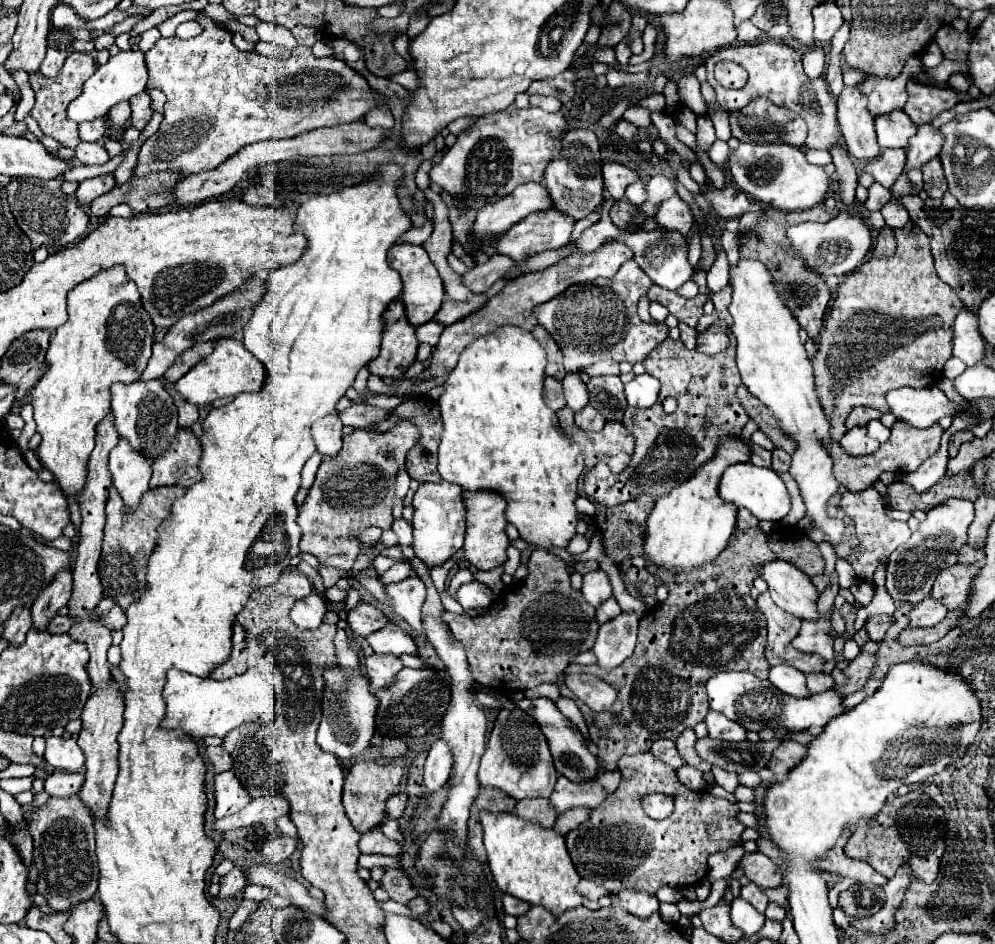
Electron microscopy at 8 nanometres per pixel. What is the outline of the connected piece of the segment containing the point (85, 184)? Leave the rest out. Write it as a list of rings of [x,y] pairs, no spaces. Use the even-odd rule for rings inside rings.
[[[113,172],[103,174],[103,176],[99,176],[99,178],[83,180],[83,182],[79,184],[79,188],[77,188],[77,198],[79,198],[79,202],[85,204],[85,202],[91,202],[93,198],[97,198],[97,196],[109,192],[111,188],[115,188],[115,176],[113,176]]]

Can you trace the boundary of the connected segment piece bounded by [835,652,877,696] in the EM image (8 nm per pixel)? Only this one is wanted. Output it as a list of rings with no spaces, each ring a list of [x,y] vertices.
[[[861,652],[861,654],[849,664],[849,668],[845,670],[847,684],[845,684],[845,686],[835,686],[835,690],[841,692],[843,696],[849,696],[849,694],[855,694],[857,690],[861,690],[861,688],[867,684],[869,676],[871,676],[871,672],[873,672],[873,668],[875,668],[875,662],[877,662],[877,660],[875,660],[873,654]]]

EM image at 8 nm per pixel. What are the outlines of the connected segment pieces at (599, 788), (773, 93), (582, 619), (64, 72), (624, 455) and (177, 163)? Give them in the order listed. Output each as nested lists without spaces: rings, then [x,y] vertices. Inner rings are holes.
[[[619,770],[599,772],[599,776],[585,782],[571,782],[569,778],[559,776],[555,790],[551,794],[551,802],[559,814],[571,806],[595,808],[619,786],[619,782],[621,782]]]
[[[767,40],[767,42],[757,42],[757,44],[739,44],[739,46],[719,48],[707,58],[705,66],[707,66],[707,80],[715,90],[715,102],[725,112],[741,110],[755,98],[767,98],[769,102],[775,102],[777,106],[795,110],[797,114],[803,116],[803,120],[809,126],[805,148],[825,148],[827,150],[831,144],[839,142],[841,134],[839,134],[839,124],[837,124],[837,116],[835,116],[837,104],[835,104],[835,98],[831,96],[831,92],[827,88],[827,82],[823,78],[811,80],[803,72],[801,52],[791,48],[789,44]],[[717,58],[719,60],[733,60],[733,62],[741,64],[749,72],[749,82],[741,90],[723,88],[713,78],[713,66],[717,64]]]
[[[533,550],[529,558],[529,574],[525,582],[515,584],[509,592],[503,594],[503,600],[497,600],[501,604],[493,604],[485,614],[481,616],[463,616],[463,614],[451,614],[445,612],[443,620],[449,624],[453,636],[463,642],[467,650],[467,662],[469,670],[475,678],[475,682],[487,686],[487,688],[507,688],[511,692],[515,690],[529,690],[543,682],[557,682],[557,674],[569,664],[571,652],[581,652],[579,648],[593,648],[597,638],[597,616],[595,608],[589,606],[579,590],[571,588],[569,570],[567,564],[547,552],[547,550]]]
[[[71,52],[65,58],[65,64],[55,78],[45,78],[43,74],[31,74],[29,76],[29,82],[31,82],[33,92],[35,92],[35,106],[31,110],[31,116],[39,122],[39,128],[45,136],[51,136],[53,140],[57,140],[65,148],[75,148],[81,142],[79,134],[77,134],[77,124],[67,118],[67,106],[81,94],[83,82],[93,72],[95,72],[95,60],[91,54]]]
[[[561,408],[557,412],[559,426],[577,440],[581,454],[585,456],[585,470],[595,466],[597,462],[605,462],[611,472],[621,472],[623,468],[629,466],[635,450],[635,438],[627,432],[623,422],[607,422],[603,430],[599,432],[589,432],[589,430],[577,430],[573,422],[573,412],[571,408]]]
[[[199,16],[199,24],[205,26],[197,38],[161,38],[145,52],[145,64],[149,72],[149,86],[159,88],[165,96],[165,118],[159,130],[145,140],[139,152],[135,174],[145,176],[151,172],[175,170],[181,174],[199,174],[213,170],[227,158],[237,154],[243,146],[269,140],[269,138],[293,138],[315,128],[331,128],[345,122],[357,122],[367,110],[383,102],[367,84],[367,80],[337,58],[315,58],[311,48],[299,46],[287,60],[273,60],[257,52],[243,52],[231,42],[231,34],[207,18]]]

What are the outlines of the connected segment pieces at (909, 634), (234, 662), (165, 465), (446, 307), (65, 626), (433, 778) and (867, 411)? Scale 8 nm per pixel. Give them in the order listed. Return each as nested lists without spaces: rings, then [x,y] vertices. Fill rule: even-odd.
[[[959,608],[959,610],[951,610],[949,614],[947,614],[947,618],[943,620],[943,622],[939,622],[937,626],[933,626],[933,628],[915,628],[915,630],[905,630],[903,634],[901,634],[901,638],[899,638],[899,642],[903,644],[903,646],[917,646],[917,644],[929,644],[929,642],[935,642],[935,640],[941,640],[955,624],[957,624],[957,620],[961,618],[959,614],[961,614],[963,610]]]
[[[235,624],[233,626],[233,652],[231,658],[225,662],[225,666],[219,666],[211,678],[215,680],[225,680],[231,676],[239,676],[247,670],[247,652],[245,652],[245,630]]]
[[[179,428],[175,442],[159,454],[153,462],[153,478],[151,488],[155,486],[169,486],[169,484],[183,484],[191,486],[199,482],[199,458],[201,458],[201,444],[191,428]]]
[[[475,296],[471,302],[465,302],[465,304],[459,304],[459,302],[453,302],[453,300],[445,300],[441,310],[437,312],[435,320],[439,320],[441,324],[449,326],[449,324],[455,324],[459,320],[463,320],[467,314],[471,314],[475,308],[483,306],[485,304],[485,296]]]
[[[55,614],[53,618],[51,618],[53,622],[49,624],[49,632],[57,632],[57,634],[63,634],[63,632],[69,632],[69,626],[71,626],[71,618],[69,616],[59,616],[59,614]]]
[[[437,740],[425,760],[425,774],[423,774],[423,784],[427,786],[429,792],[439,792],[447,780],[449,780],[449,770],[451,770],[451,752],[449,746],[443,740]]]
[[[859,406],[855,408],[849,418],[847,418],[847,428],[853,428],[853,426],[865,426],[869,420],[873,418],[881,418],[881,412],[877,408],[869,408],[869,406]]]

